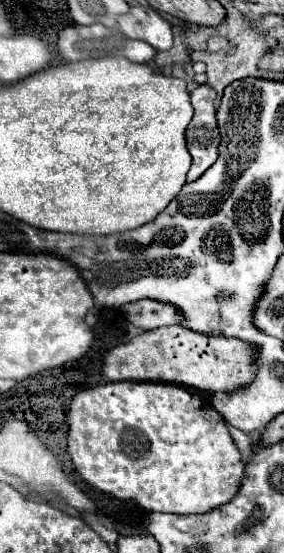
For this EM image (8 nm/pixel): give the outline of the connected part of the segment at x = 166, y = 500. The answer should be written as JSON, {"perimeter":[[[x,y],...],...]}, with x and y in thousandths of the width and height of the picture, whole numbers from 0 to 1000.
{"perimeter":[[[405,689],[278,707],[243,732],[236,801],[264,848],[320,881],[405,902],[468,906],[511,924],[729,928],[827,899],[863,848],[785,754],[708,718],[588,693]]]}

